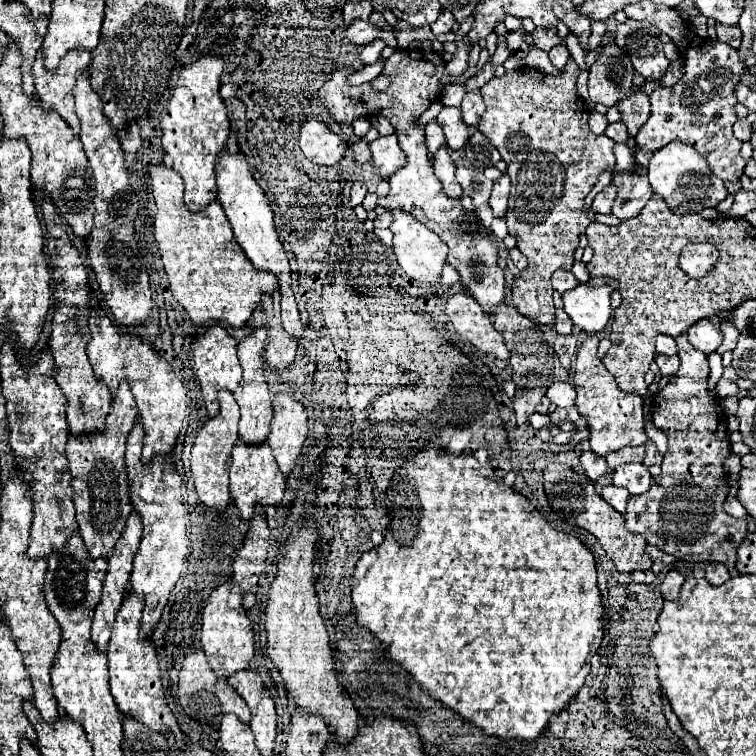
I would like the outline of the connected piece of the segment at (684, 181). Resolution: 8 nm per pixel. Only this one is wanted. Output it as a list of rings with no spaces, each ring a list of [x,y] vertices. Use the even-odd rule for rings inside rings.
[[[670,142],[668,146],[652,154],[650,166],[648,166],[648,178],[650,178],[652,190],[660,194],[670,208],[676,208],[678,204],[684,204],[684,202],[694,206],[714,208],[728,194],[724,188],[724,182],[710,172],[708,162],[692,146],[686,146],[682,142]]]

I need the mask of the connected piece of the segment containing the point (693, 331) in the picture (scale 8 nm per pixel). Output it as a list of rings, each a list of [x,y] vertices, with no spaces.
[[[712,316],[708,320],[696,322],[688,330],[688,342],[694,348],[698,348],[700,352],[704,352],[704,354],[716,352],[716,348],[722,342],[722,332],[720,332],[720,320],[718,320],[718,316]]]

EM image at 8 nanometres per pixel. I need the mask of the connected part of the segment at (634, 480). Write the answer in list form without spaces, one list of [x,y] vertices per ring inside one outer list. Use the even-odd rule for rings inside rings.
[[[622,464],[616,468],[612,484],[626,488],[630,494],[644,494],[652,486],[652,474],[644,464]]]

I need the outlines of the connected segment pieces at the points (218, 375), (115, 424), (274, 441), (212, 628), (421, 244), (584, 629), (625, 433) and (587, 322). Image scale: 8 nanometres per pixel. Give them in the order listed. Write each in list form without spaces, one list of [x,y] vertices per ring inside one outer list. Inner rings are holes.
[[[212,326],[206,330],[206,334],[202,334],[198,338],[192,356],[194,356],[194,370],[196,370],[196,378],[200,384],[200,392],[202,392],[208,416],[214,418],[216,412],[220,410],[218,400],[216,400],[218,390],[236,390],[242,380],[242,368],[240,368],[238,356],[236,356],[236,340],[224,328]]]
[[[120,384],[116,396],[112,398],[112,412],[108,414],[106,430],[92,434],[90,438],[70,436],[66,444],[66,456],[70,462],[72,488],[74,488],[76,520],[92,560],[108,558],[108,554],[112,552],[112,548],[116,546],[118,538],[124,532],[128,516],[134,510],[128,500],[124,448],[126,448],[128,432],[136,424],[136,416],[138,416],[136,400],[132,400],[132,392],[128,384]]]
[[[278,394],[274,396],[272,404],[274,418],[270,424],[268,444],[282,474],[288,476],[294,470],[296,460],[302,456],[308,436],[308,418],[304,406],[290,396]]]
[[[224,582],[216,590],[208,594],[196,594],[196,602],[204,602],[202,608],[202,624],[200,624],[200,642],[202,650],[210,662],[210,668],[218,678],[228,678],[238,670],[246,670],[248,662],[254,656],[254,632],[250,620],[242,608],[242,592],[236,582]],[[200,598],[200,600],[198,600]]]
[[[390,210],[394,220],[392,220],[392,234],[394,234],[394,254],[398,256],[398,264],[400,268],[414,280],[422,280],[422,282],[432,282],[432,280],[440,280],[440,270],[442,264],[446,262],[446,254],[448,254],[448,246],[428,228],[424,228],[422,222],[418,222],[410,212],[402,212],[402,210]]]
[[[428,446],[424,452],[420,452],[418,456],[416,456],[416,460],[414,460],[414,466],[420,470],[418,472],[418,478],[414,480],[414,482],[418,482],[420,486],[418,486],[418,490],[413,487],[411,484],[411,480],[407,478],[404,471],[408,471],[407,468],[402,469],[400,472],[400,476],[402,478],[398,478],[398,480],[402,480],[402,482],[398,482],[398,496],[404,496],[402,498],[402,502],[398,502],[400,506],[398,508],[390,508],[390,522],[388,524],[388,530],[386,530],[386,534],[384,534],[384,542],[378,546],[378,548],[374,548],[374,550],[370,550],[370,552],[366,552],[366,554],[362,554],[362,558],[358,560],[358,564],[356,564],[356,572],[354,572],[354,582],[352,582],[352,602],[354,602],[354,608],[356,608],[356,622],[362,626],[362,628],[366,628],[366,630],[370,630],[374,636],[376,636],[376,640],[380,640],[382,644],[384,644],[384,648],[386,648],[386,658],[390,658],[394,664],[398,664],[410,678],[414,678],[418,684],[420,684],[420,688],[424,688],[434,700],[438,700],[438,702],[442,702],[444,706],[448,706],[450,710],[454,710],[456,714],[460,714],[460,718],[464,718],[464,720],[468,720],[470,724],[474,724],[474,726],[478,726],[480,730],[486,730],[486,734],[488,736],[496,736],[496,734],[500,734],[500,730],[526,730],[526,734],[528,734],[528,740],[536,740],[540,734],[542,734],[542,730],[550,724],[550,720],[552,720],[552,716],[556,714],[556,710],[560,710],[560,708],[566,708],[568,704],[570,704],[570,700],[578,694],[578,690],[584,686],[584,680],[586,680],[586,674],[590,674],[590,656],[592,654],[596,654],[598,652],[598,648],[600,648],[600,644],[602,644],[602,638],[604,638],[604,606],[602,606],[602,596],[600,596],[600,588],[598,588],[598,574],[596,574],[596,562],[594,562],[594,556],[592,556],[592,552],[576,538],[576,536],[568,536],[568,534],[564,534],[564,532],[556,532],[554,528],[550,528],[550,524],[542,518],[542,514],[524,498],[524,496],[520,496],[514,488],[508,488],[508,486],[504,486],[502,484],[502,480],[500,478],[496,478],[494,476],[494,468],[490,466],[490,464],[486,464],[486,466],[482,466],[474,456],[448,456],[442,448],[438,448],[438,446]]]
[[[588,336],[576,352],[574,360],[574,388],[576,388],[576,408],[586,418],[590,430],[592,452],[604,456],[624,446],[642,446],[648,436],[644,432],[642,418],[642,398],[634,392],[624,392],[616,384],[616,378],[604,368],[602,360],[596,356],[598,338]]]
[[[578,284],[576,288],[564,292],[562,302],[572,324],[590,334],[602,332],[612,316],[610,292],[610,286],[592,288],[586,284]]]

